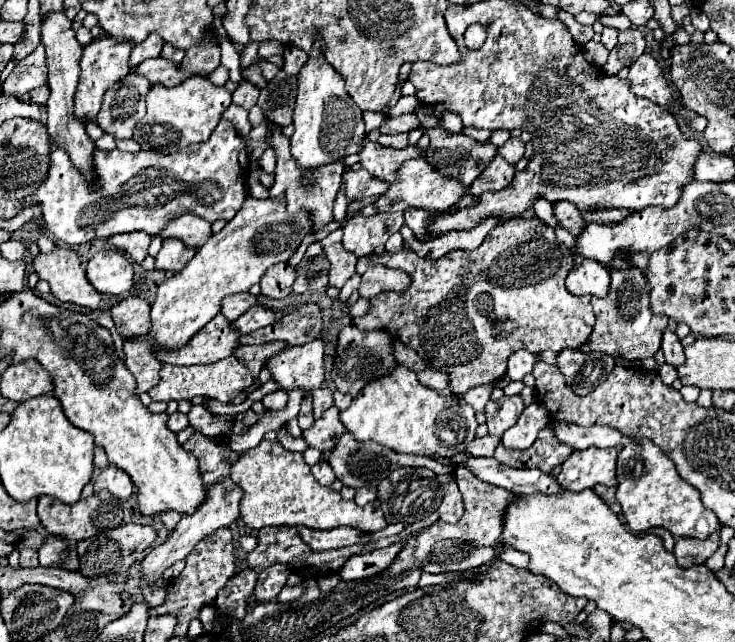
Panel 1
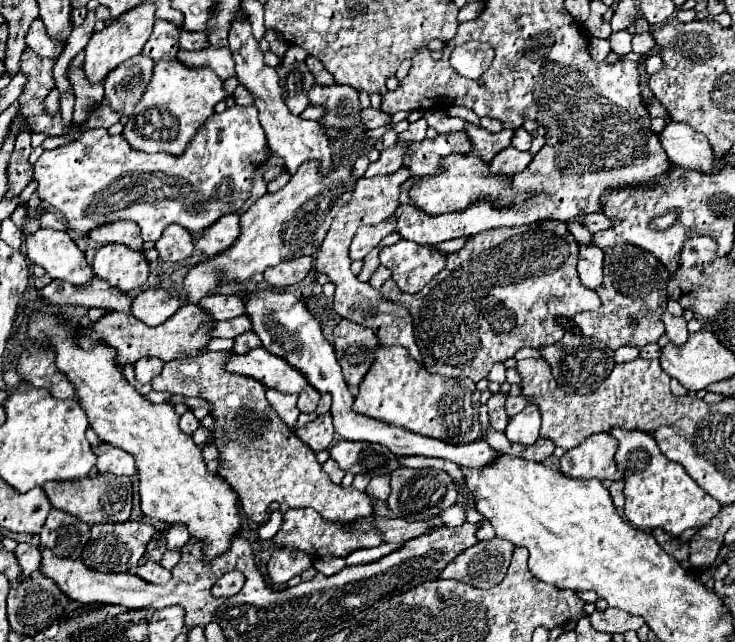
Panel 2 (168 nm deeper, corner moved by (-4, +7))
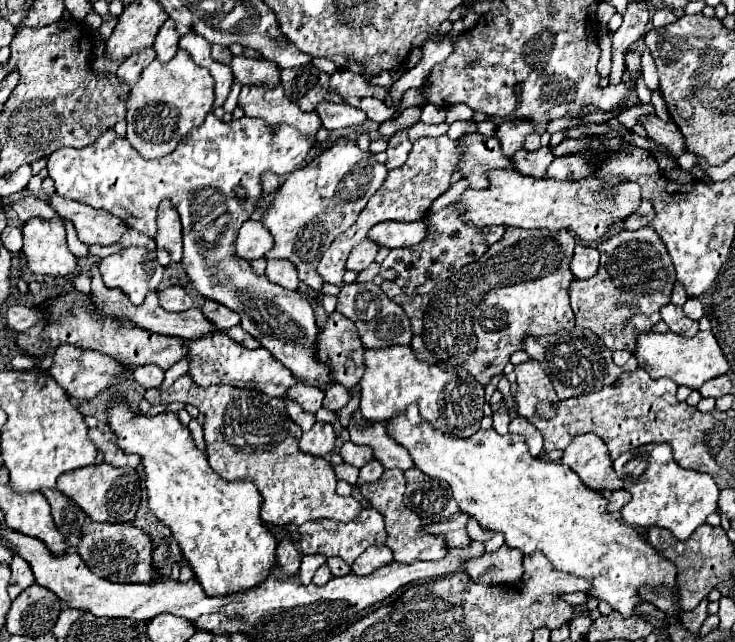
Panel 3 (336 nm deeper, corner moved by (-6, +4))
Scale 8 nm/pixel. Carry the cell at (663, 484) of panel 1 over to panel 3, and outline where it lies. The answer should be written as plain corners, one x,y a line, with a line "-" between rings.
664,442
644,444
614,460
614,470
624,482
624,490
632,494
632,500
620,510
620,516
630,526
660,526
670,530
676,538
688,540
692,532
716,512
718,486
712,476
684,470
672,458
672,448

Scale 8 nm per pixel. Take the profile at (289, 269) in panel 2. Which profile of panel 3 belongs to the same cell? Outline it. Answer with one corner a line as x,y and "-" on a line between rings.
268,260
266,276
274,284
278,284
282,288
288,288
288,290
296,290
298,284
300,284
296,266
290,260

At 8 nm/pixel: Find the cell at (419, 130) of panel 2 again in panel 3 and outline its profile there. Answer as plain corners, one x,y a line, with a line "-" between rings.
418,122
418,124
408,128
408,138
410,138
410,142
414,142
414,140
418,140
422,136
442,136
442,134
448,132
448,128
450,126
446,122
444,124
424,124
424,122

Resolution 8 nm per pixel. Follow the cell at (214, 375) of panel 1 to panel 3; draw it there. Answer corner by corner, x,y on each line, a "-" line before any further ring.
186,374
180,376
170,388
146,390
144,398
150,404
170,404
182,402
196,406
204,416
204,438
206,454
210,466
228,480
248,478
252,480
262,498
262,520
274,526
304,524
308,520
332,518
336,522
352,520
360,514
362,506
354,498
344,498
336,494
336,476
328,460
304,454
298,448
302,430
290,420
286,412
286,402
282,398
272,398
250,388
232,386
208,386
200,388
192,384

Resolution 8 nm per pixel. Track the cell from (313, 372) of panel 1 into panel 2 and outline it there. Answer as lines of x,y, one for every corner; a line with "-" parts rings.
262,347
252,349
246,355
234,355
226,367
232,373
256,377
262,385
282,393
300,393
304,387
310,385
302,371
298,371
296,367
286,363
286,359
272,355

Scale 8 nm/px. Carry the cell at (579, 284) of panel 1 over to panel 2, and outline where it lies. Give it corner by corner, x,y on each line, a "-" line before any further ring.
580,245
578,277
586,289
596,289
602,285
602,261
602,249
598,249
596,245

